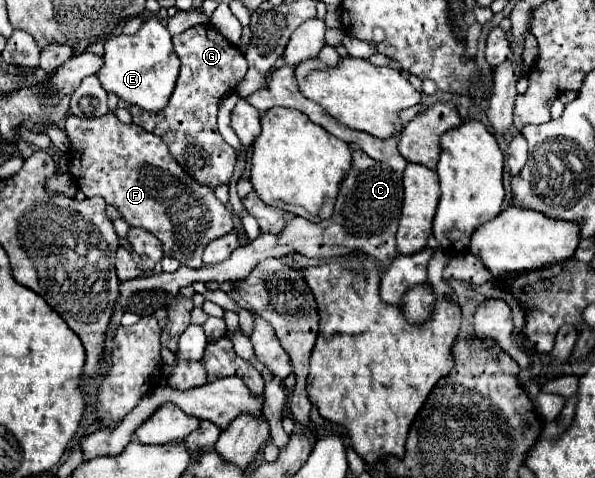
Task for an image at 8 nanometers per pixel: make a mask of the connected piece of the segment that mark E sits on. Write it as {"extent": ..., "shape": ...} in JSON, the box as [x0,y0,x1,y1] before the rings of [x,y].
{"extent":[97,17,179,111],"shape":[[[157,17],[147,19],[135,35],[111,37],[105,43],[105,65],[97,73],[101,87],[107,93],[117,95],[127,105],[137,105],[145,111],[161,111],[169,103],[179,75],[179,57],[173,51],[171,35]]]}

